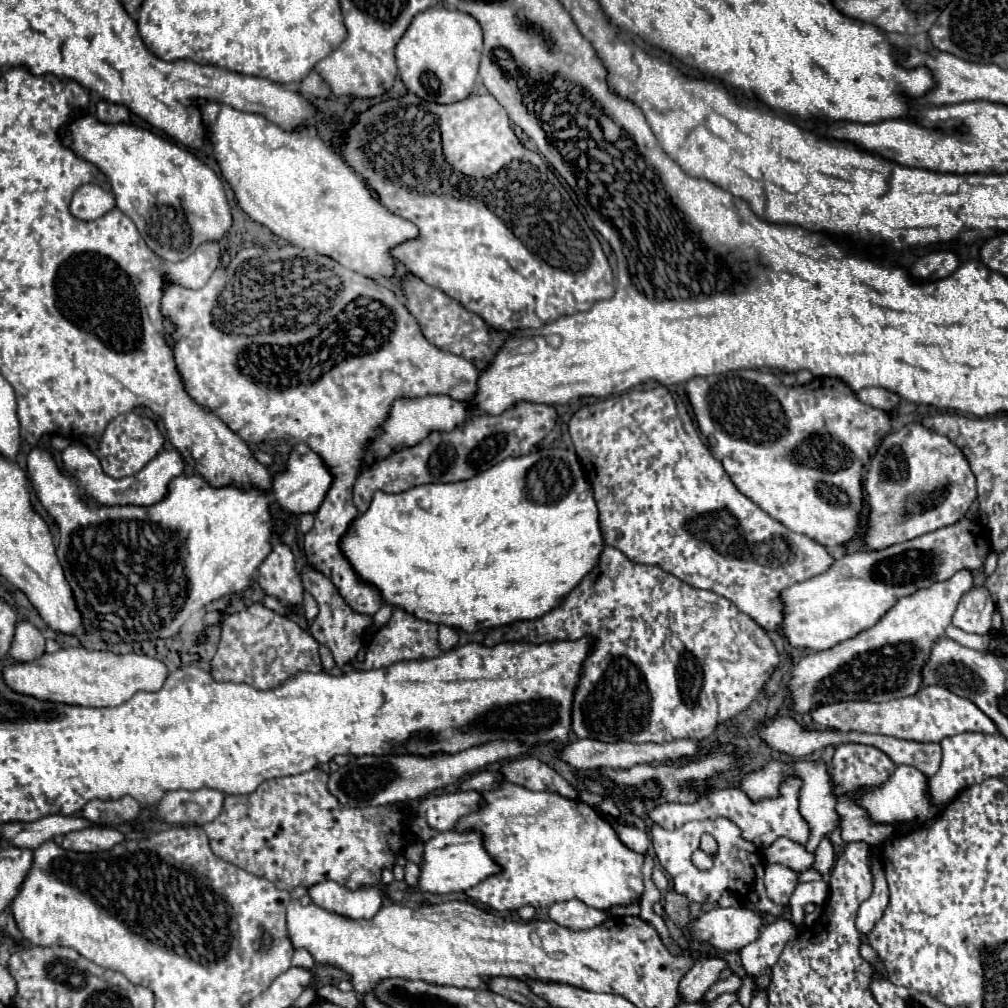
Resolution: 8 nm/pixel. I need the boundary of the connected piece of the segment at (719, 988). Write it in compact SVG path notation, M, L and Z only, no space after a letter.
M730 975L728 979L724 979L724 981L716 981L710 989L708 989L708 993L704 995L704 1001L714 1001L718 995L722 995L722 993L736 993L738 989L742 987L742 979L738 977L738 975Z

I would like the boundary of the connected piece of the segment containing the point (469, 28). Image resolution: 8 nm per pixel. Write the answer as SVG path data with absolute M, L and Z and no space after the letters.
M430 7L412 19L398 41L396 65L410 93L416 93L424 101L456 103L466 99L474 87L480 53L482 29L474 17L448 7Z

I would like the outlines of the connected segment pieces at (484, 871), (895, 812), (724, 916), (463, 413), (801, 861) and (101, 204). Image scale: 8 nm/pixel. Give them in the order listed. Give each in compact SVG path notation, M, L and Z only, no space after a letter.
M450 829L446 833L436 833L430 841L424 843L424 863L420 865L420 881L418 891L424 893L452 893L452 891L468 891L470 887L482 883L486 877L492 877L494 873L500 873L498 863L486 853L484 849L484 837L480 831L456 831Z
M898 765L894 775L880 787L872 787L868 793L854 793L852 795L858 805L868 809L868 815L876 823L896 823L896 821L912 821L918 819L924 825L930 825L930 821L938 815L940 807L932 807L928 799L928 785L926 775L910 765Z
M716 907L690 925L694 939L708 941L722 951L740 951L760 937L760 929L760 915L748 907Z
M430 395L424 399L398 399L390 409L390 417L384 423L382 435L370 445L370 451L374 451L376 459L382 459L396 449L420 443L434 429L450 431L456 425L462 425L468 415L470 415L468 403L458 403L446 395Z
M780 837L770 847L764 849L766 863L780 863L794 871L806 871L812 867L814 855L804 849L804 845L798 845L786 837Z
M90 183L90 185L82 185L76 189L76 193L72 195L70 213L78 219L92 221L92 219L106 215L114 207L116 207L114 197L108 191L104 191L102 187Z

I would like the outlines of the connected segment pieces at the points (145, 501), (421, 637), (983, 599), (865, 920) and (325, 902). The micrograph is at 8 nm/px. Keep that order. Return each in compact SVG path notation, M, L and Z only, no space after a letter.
M68 445L62 451L61 457L63 468L70 471L71 475L84 487L86 495L96 499L98 503L102 503L106 507L112 507L112 505L150 507L154 503L160 503L168 493L170 481L184 473L184 461L182 461L178 451L162 451L142 471L138 471L136 475L130 475L130 477L122 477L122 479L114 479L114 477L106 475L100 469L100 463L98 463L96 455L92 455L84 445Z
M394 609L392 619L384 627L380 627L376 635L372 637L364 663L354 661L352 665L356 669L382 669L400 661L422 661L422 659L432 659L438 655L442 655L440 645L438 645L438 625L420 621L402 609Z
M972 587L966 591L956 607L952 617L952 625L966 631L966 633L988 633L992 627L992 613L994 603L990 591L986 587Z
M876 861L872 865L872 877L874 877L872 895L860 905L860 917L856 917L856 929L860 933L870 933L870 929L882 917L882 913L888 905L888 885L886 885L884 869L882 869L880 861Z
M324 881L308 889L308 895L314 905L338 913L350 919L370 919L380 909L384 893L376 887L364 887L358 891L348 891L346 887Z

